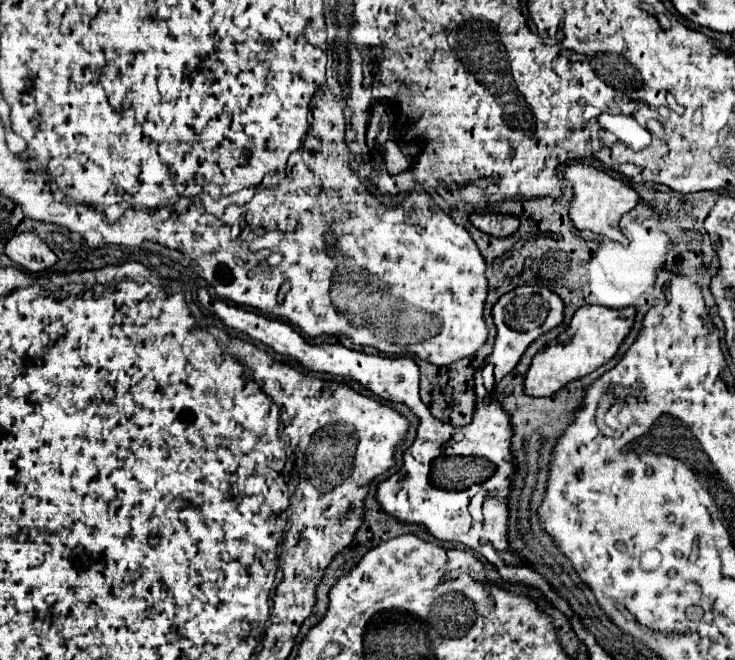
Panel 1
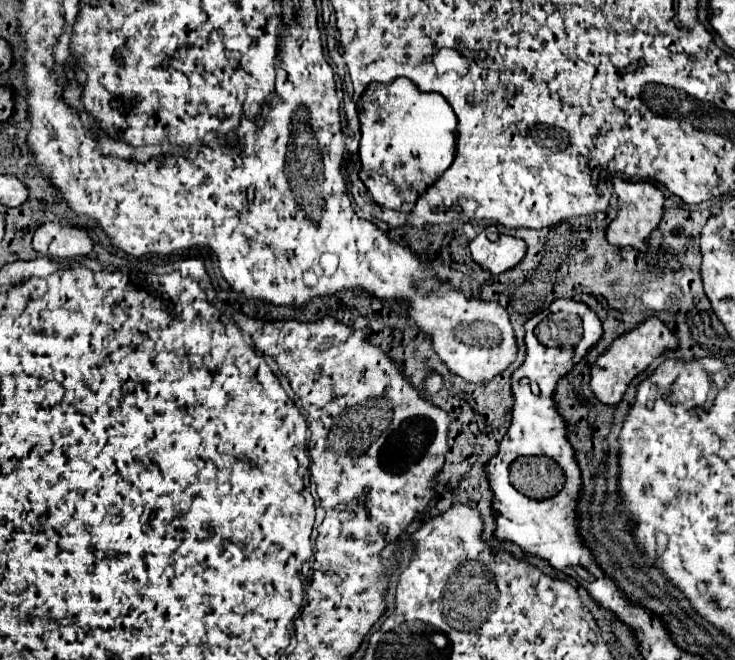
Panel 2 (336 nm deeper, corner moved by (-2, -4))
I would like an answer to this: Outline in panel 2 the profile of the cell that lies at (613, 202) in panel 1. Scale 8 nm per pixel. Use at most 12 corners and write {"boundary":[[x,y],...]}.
{"boundary":[[652,182],[618,186],[618,216],[606,238],[646,252],[664,214]]}

